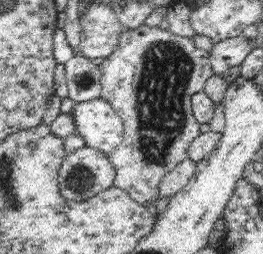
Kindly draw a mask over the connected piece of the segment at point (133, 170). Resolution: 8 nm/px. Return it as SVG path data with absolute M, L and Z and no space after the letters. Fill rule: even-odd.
M144 23L135 29L124 29L117 49L104 58L100 69L102 95L124 124L123 139L114 151L107 154L115 167L113 186L125 190L137 203L149 205L160 199L159 185L165 175L188 159L191 141L202 135L200 124L192 111L193 95L204 91L207 80L214 73L208 49L201 49L191 37L181 37L169 30L149 28Z

